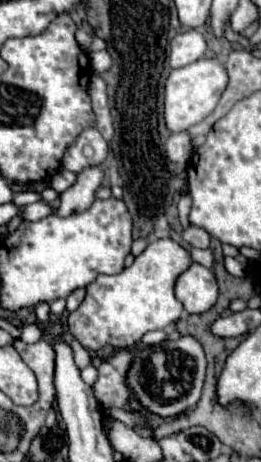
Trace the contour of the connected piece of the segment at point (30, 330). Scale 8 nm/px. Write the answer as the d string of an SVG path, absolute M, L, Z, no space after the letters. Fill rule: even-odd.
M38 323L26 325L26 327L22 329L20 339L22 339L24 343L36 343L36 341L40 341L40 339L42 339L42 329L40 329L40 325L38 325Z

